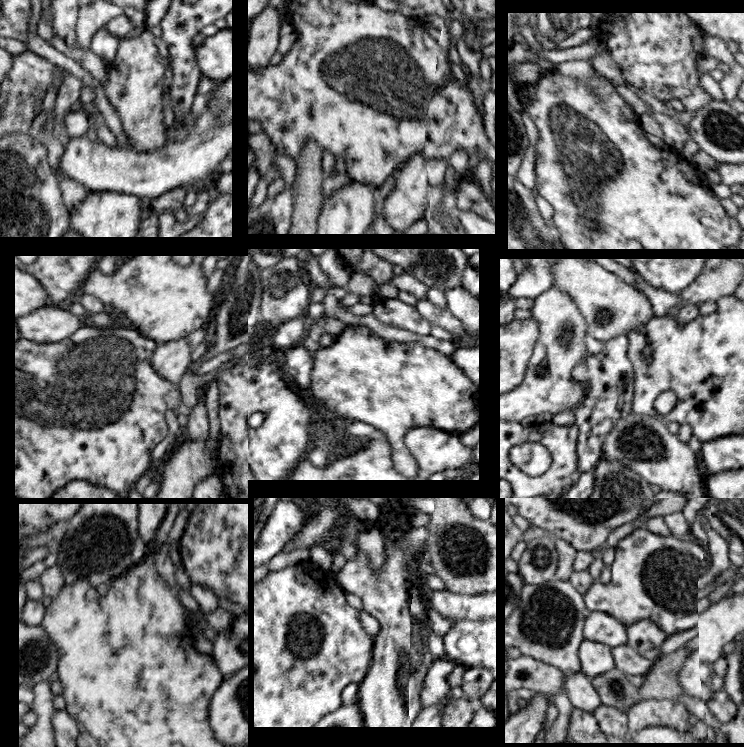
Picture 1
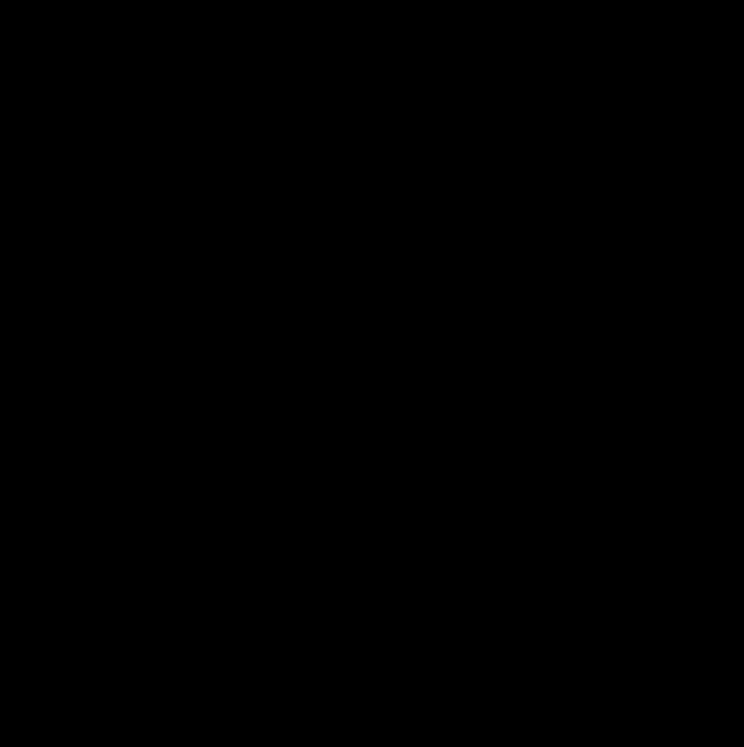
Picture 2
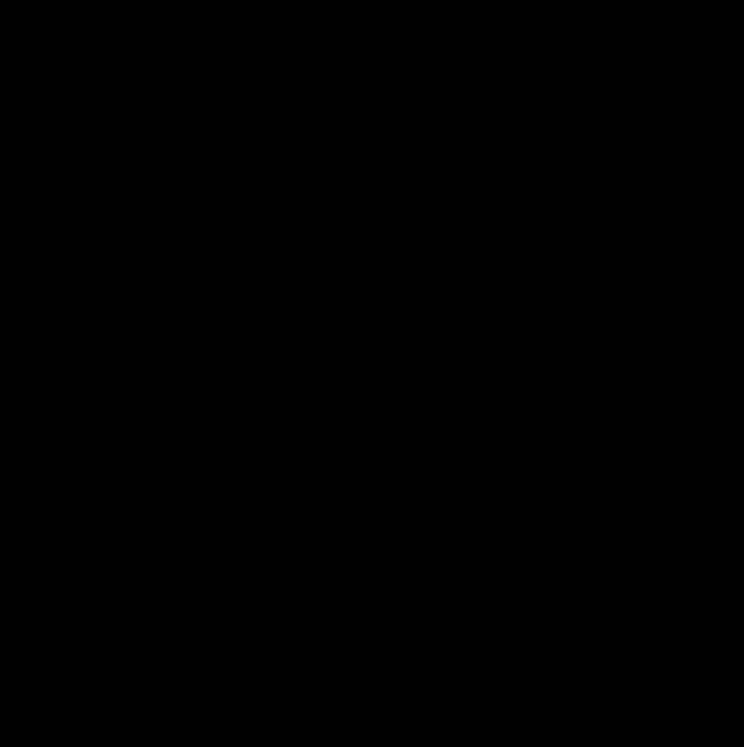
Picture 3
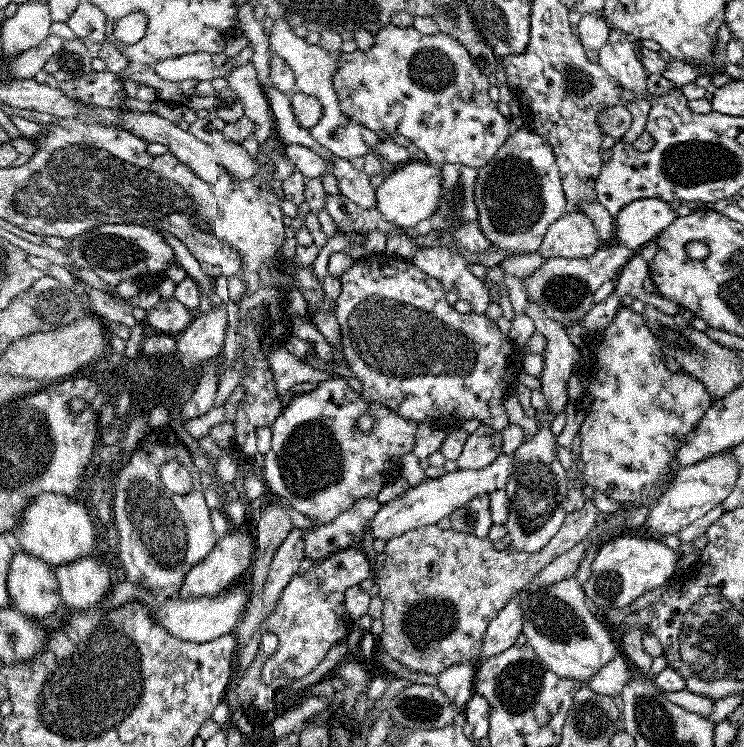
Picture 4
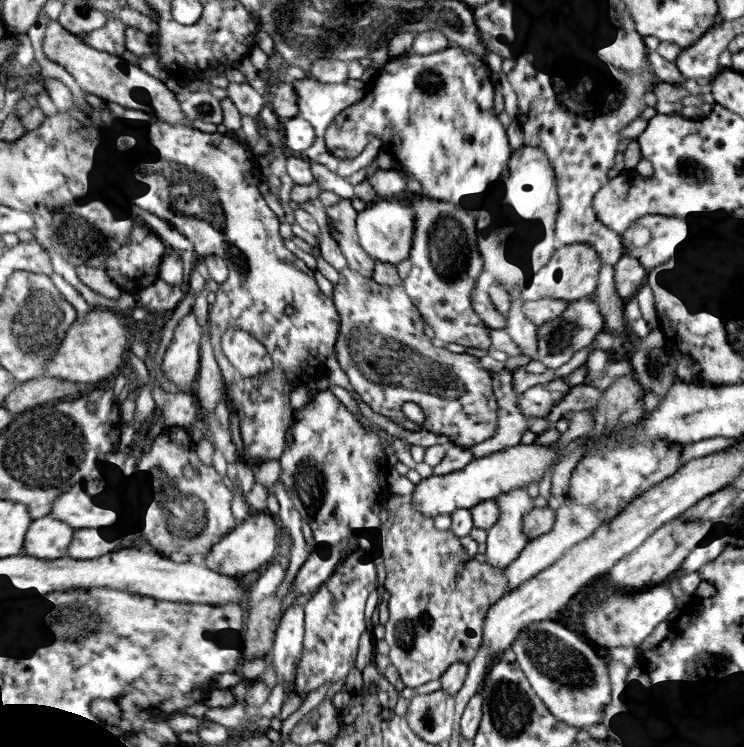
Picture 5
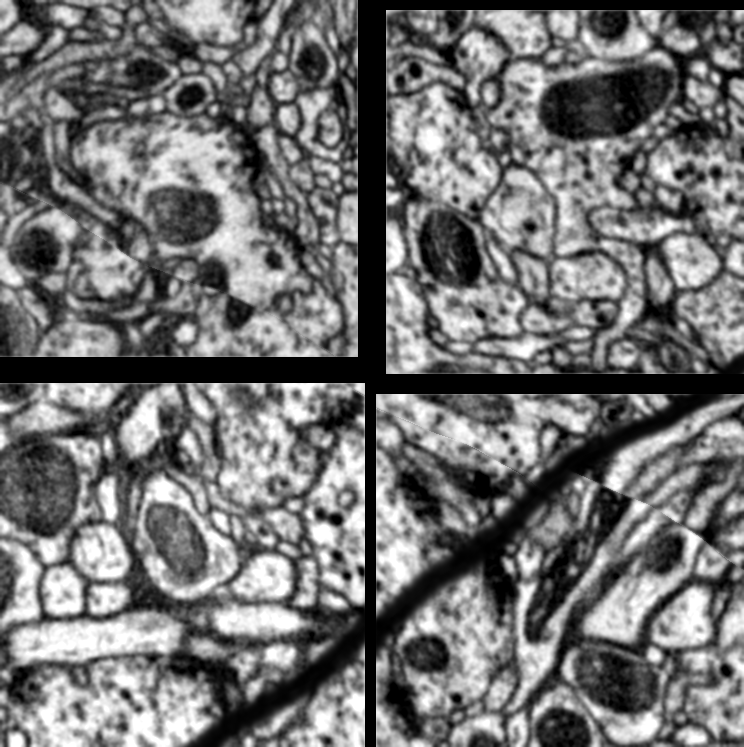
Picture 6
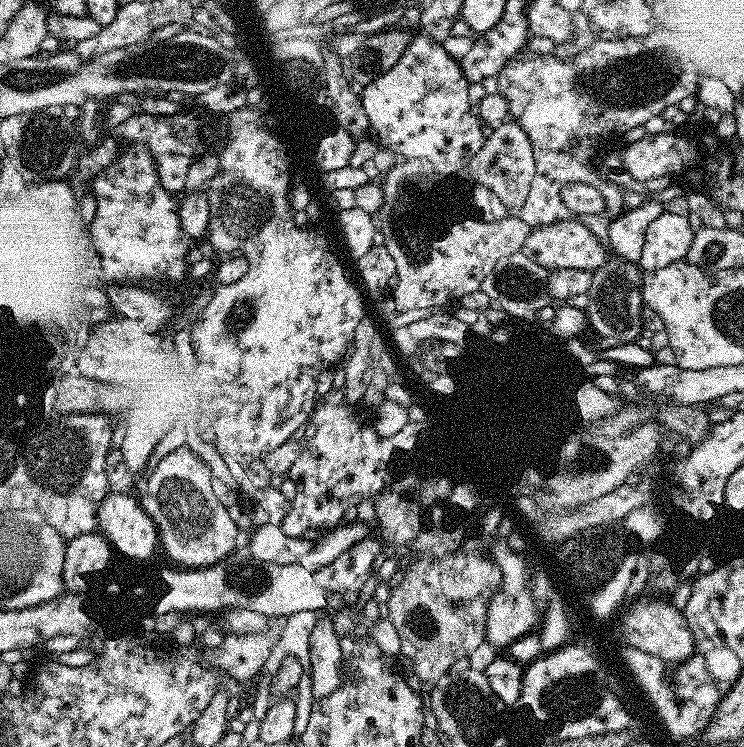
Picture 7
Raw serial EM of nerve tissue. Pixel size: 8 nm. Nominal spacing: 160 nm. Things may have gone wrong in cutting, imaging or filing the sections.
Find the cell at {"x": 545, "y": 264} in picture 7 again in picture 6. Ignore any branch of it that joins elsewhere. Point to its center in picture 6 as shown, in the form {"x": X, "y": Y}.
{"x": 595, "y": 276}

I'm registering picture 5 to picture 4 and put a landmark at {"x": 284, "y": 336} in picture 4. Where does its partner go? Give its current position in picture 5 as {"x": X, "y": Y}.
{"x": 276, "y": 335}

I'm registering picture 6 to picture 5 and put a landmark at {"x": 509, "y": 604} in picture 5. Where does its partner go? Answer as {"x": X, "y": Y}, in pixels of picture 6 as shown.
{"x": 547, "y": 616}

